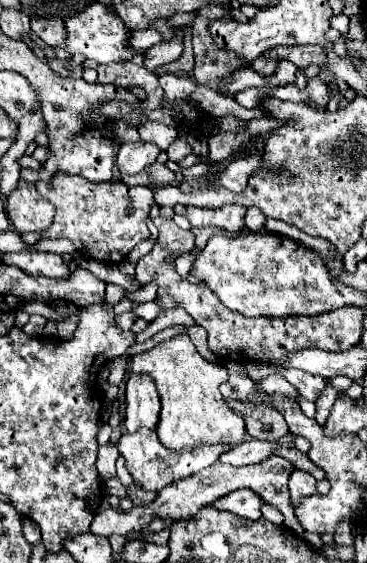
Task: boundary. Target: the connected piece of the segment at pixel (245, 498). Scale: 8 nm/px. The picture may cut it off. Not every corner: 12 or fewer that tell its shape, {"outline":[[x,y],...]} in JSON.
{"outline":[[246,488],[218,498],[212,506],[258,520],[262,498]]}

